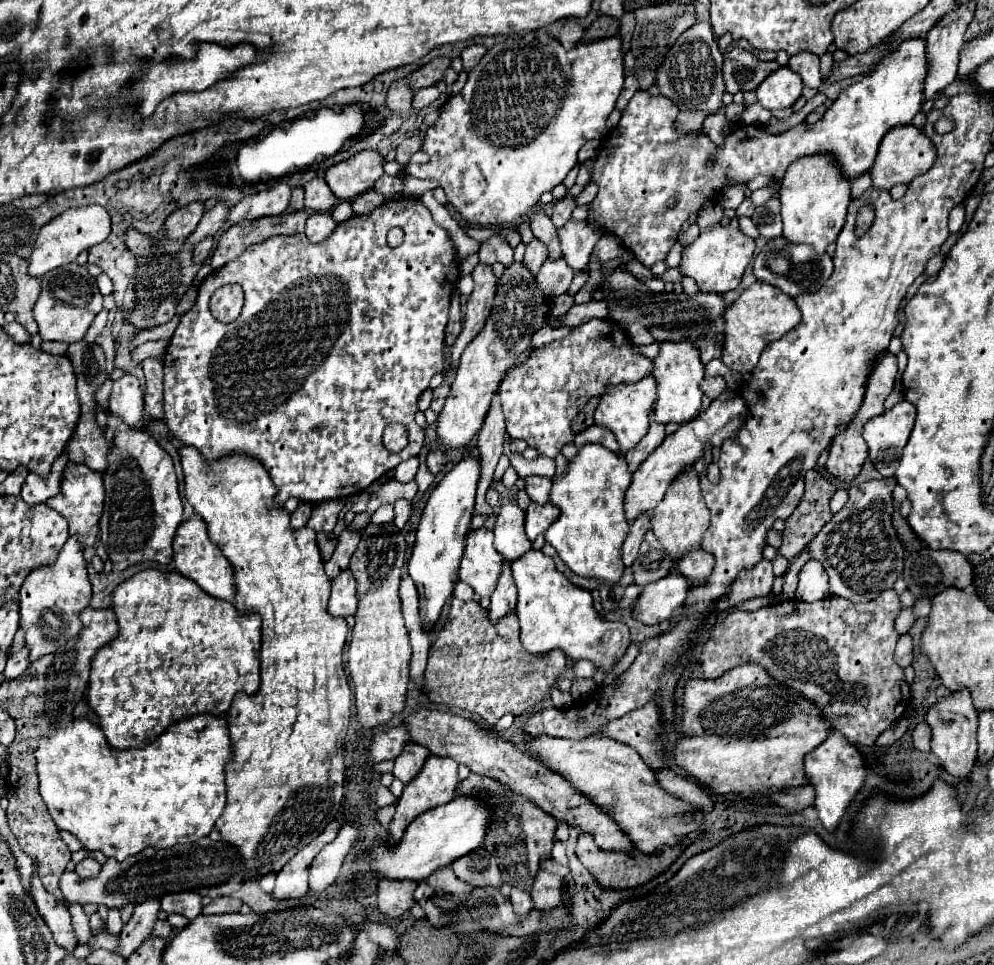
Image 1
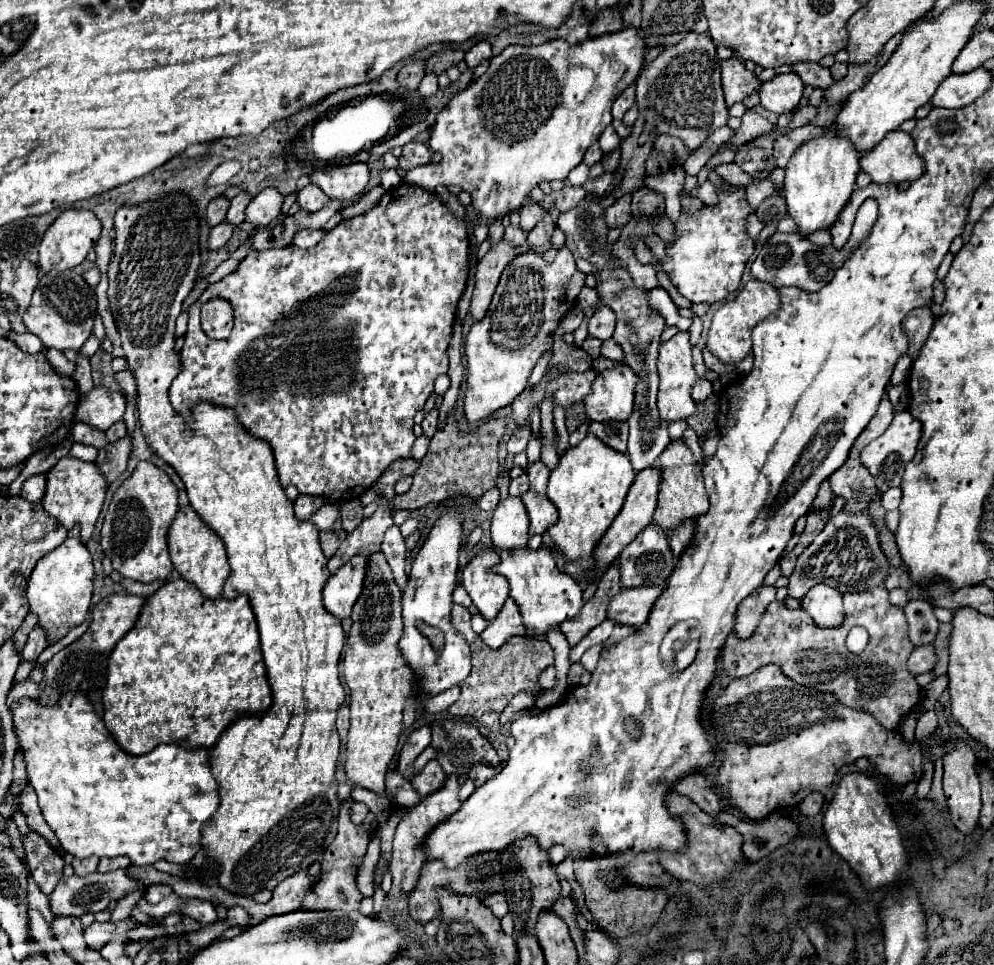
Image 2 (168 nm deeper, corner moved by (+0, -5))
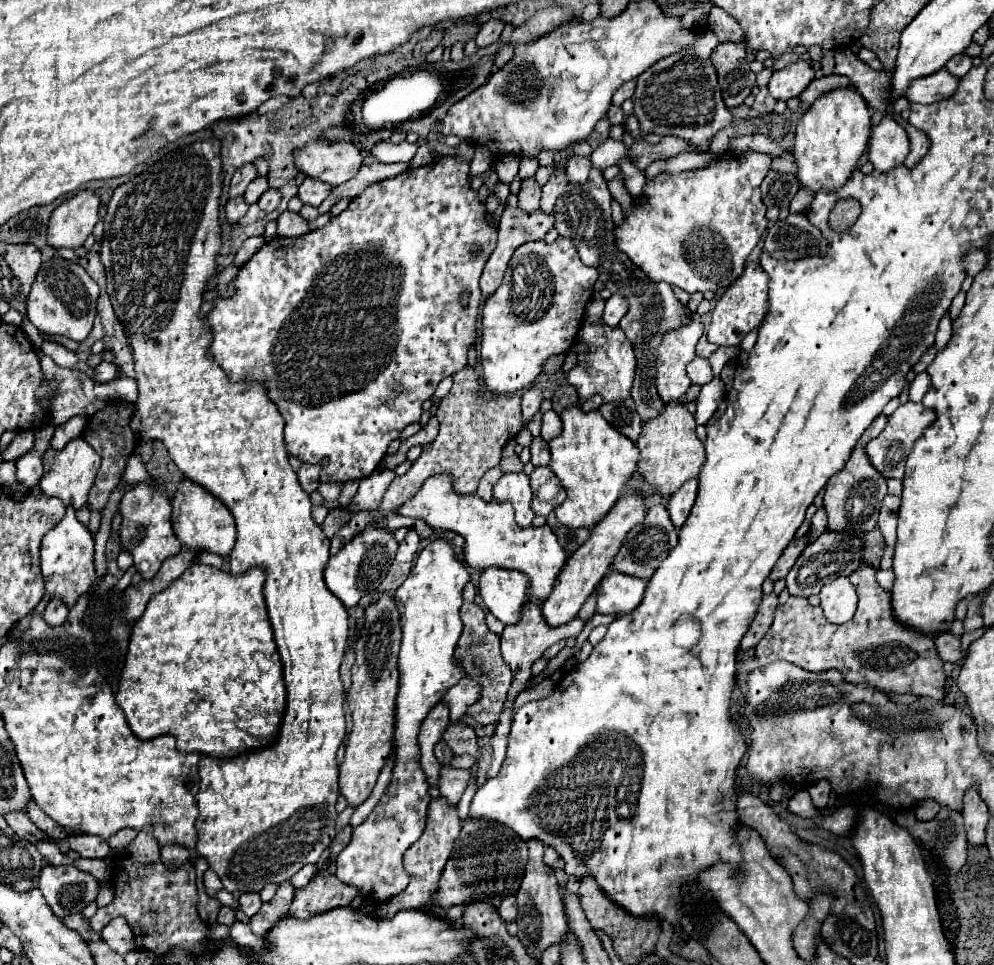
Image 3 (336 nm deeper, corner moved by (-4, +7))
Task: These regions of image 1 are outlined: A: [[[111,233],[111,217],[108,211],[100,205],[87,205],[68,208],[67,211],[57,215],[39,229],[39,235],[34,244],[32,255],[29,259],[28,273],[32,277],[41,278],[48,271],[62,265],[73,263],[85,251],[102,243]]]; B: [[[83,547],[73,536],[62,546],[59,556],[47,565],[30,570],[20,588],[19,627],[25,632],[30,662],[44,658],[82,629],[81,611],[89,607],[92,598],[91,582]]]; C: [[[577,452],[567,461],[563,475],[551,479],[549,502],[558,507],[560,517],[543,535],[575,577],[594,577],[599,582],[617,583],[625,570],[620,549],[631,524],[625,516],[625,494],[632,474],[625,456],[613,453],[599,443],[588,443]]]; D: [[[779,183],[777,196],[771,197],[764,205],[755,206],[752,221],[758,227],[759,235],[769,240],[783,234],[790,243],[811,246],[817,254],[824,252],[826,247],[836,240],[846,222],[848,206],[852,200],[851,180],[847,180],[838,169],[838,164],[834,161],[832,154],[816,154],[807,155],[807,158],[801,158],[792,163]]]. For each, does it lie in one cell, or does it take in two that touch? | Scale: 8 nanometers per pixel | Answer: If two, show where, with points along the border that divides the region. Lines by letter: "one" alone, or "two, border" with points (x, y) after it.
A: one
B: one
C: one
D: two, border (778, 195), (780, 214), (783, 233)

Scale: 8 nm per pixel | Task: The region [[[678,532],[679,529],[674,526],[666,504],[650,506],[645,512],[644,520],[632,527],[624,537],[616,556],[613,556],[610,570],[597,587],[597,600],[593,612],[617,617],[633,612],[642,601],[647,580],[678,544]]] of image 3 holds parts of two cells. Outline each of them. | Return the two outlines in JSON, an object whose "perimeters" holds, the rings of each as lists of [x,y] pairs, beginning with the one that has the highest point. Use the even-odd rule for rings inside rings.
{"perimeters":[[[[656,504],[650,506],[645,512],[644,520],[633,526],[631,531],[626,534],[622,545],[616,556],[613,556],[611,568],[628,576],[635,576],[637,579],[648,580],[662,561],[666,560],[672,548],[678,544],[678,532],[674,526],[666,504]]],[[[610,568],[597,587],[597,600],[593,612],[617,617],[629,614],[639,606],[646,586],[646,580]]]]}

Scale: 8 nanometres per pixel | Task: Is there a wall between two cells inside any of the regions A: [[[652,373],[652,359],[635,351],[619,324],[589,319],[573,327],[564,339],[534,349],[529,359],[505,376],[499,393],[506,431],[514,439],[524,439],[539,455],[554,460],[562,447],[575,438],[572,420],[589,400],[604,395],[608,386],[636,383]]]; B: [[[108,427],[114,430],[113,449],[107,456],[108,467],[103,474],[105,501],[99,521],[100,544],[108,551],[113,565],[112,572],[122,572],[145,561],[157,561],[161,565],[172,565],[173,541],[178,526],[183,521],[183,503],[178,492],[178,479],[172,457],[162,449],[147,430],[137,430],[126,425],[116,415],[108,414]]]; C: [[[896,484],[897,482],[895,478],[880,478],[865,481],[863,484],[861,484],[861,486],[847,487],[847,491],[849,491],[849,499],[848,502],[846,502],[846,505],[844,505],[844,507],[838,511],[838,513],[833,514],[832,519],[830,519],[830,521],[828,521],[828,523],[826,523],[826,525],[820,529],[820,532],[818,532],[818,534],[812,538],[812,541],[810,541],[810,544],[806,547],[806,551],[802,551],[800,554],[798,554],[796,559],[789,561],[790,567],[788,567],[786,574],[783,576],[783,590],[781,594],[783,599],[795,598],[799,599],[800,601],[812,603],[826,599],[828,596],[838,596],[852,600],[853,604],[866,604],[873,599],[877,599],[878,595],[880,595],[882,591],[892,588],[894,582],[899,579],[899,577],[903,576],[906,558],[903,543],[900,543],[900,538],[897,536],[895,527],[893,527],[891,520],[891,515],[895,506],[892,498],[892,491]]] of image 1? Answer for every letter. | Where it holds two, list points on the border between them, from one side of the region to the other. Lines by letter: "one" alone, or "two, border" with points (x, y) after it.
A: one
B: one
C: two, border (831, 595), (823, 566), (810, 558), (798, 573), (795, 597)

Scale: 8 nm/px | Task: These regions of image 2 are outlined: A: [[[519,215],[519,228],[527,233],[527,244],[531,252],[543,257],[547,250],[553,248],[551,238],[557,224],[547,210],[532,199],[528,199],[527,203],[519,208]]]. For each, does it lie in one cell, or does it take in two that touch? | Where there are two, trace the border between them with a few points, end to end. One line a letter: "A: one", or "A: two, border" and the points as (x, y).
A: two, border (547, 213), (537, 223), (526, 232)

